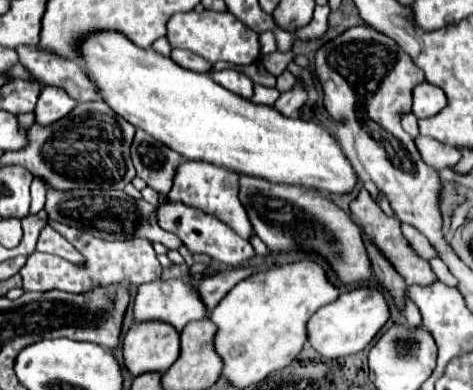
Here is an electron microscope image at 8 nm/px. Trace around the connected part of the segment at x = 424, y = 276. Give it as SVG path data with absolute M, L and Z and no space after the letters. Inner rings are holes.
M362 188L362 190L358 192L358 196L350 202L350 210L352 210L354 220L358 220L358 224L360 224L362 230L366 232L366 236L386 254L386 258L392 262L392 266L396 266L398 274L402 274L402 278L406 280L406 286L414 286L414 284L418 284L418 286L430 286L430 284L438 282L436 274L434 274L432 268L430 268L430 262L428 262L426 258L418 256L416 250L414 250L414 248L408 244L408 240L404 238L402 228L400 228L402 222L400 222L398 218L386 216L386 214L378 208L378 204L374 202L374 198L368 194L368 190Z

